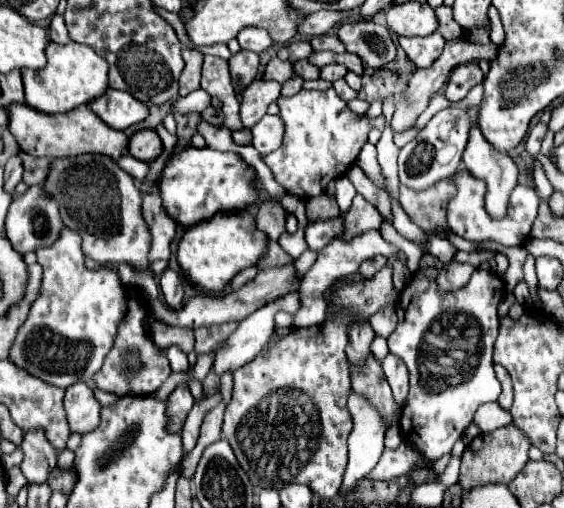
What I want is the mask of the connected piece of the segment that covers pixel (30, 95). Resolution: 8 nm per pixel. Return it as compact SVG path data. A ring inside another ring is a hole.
M50 43L46 47L48 65L40 71L22 71L24 79L24 91L26 91L26 103L46 115L58 115L68 113L80 105L88 105L96 97L102 97L108 89L108 63L96 55L94 49L82 43L70 43L70 45L56 45Z

